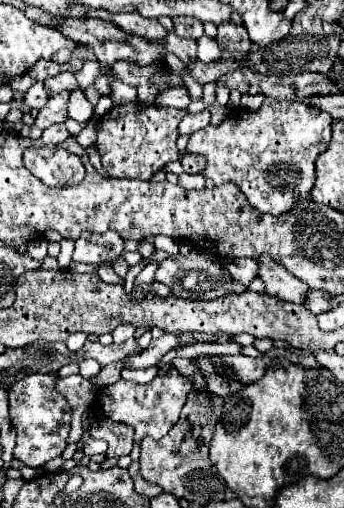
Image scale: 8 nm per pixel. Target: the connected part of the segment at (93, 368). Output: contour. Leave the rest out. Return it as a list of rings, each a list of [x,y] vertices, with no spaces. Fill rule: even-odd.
[[[87,359],[87,361],[79,363],[79,367],[81,367],[81,371],[79,371],[79,373],[81,373],[85,379],[95,377],[95,375],[99,373],[99,369],[101,369],[101,365],[99,365],[97,361],[93,361],[93,359]]]

